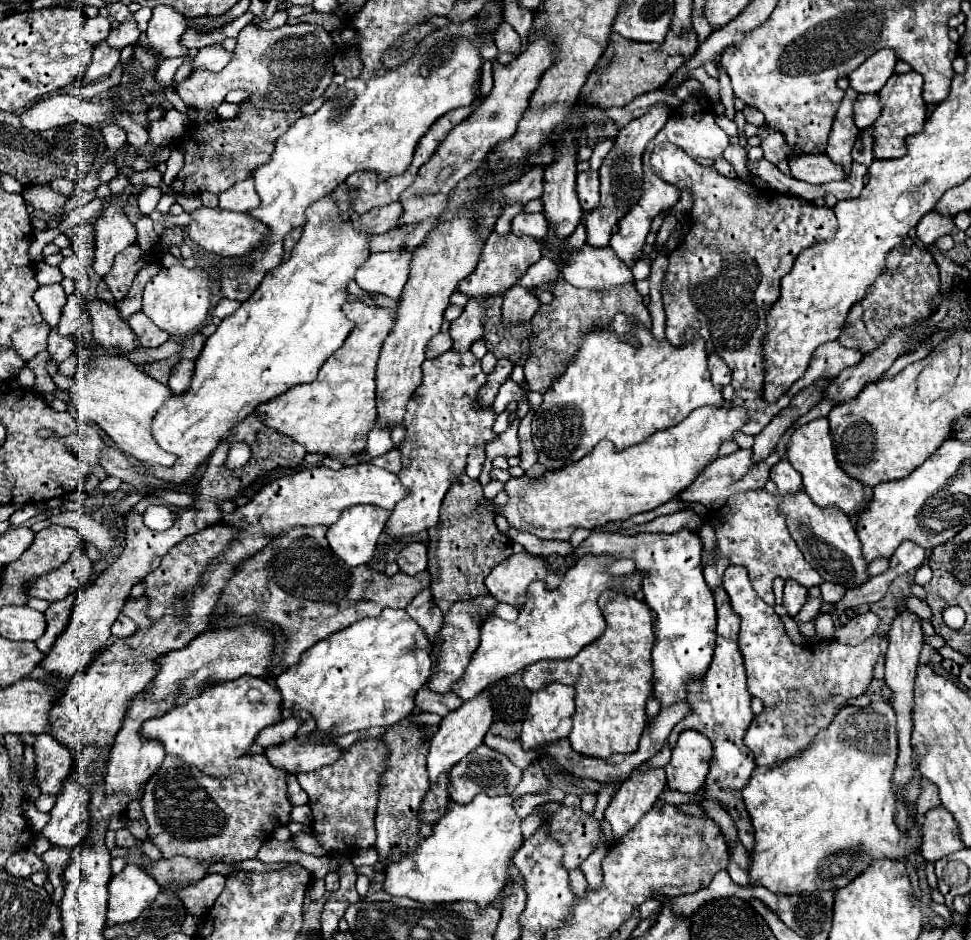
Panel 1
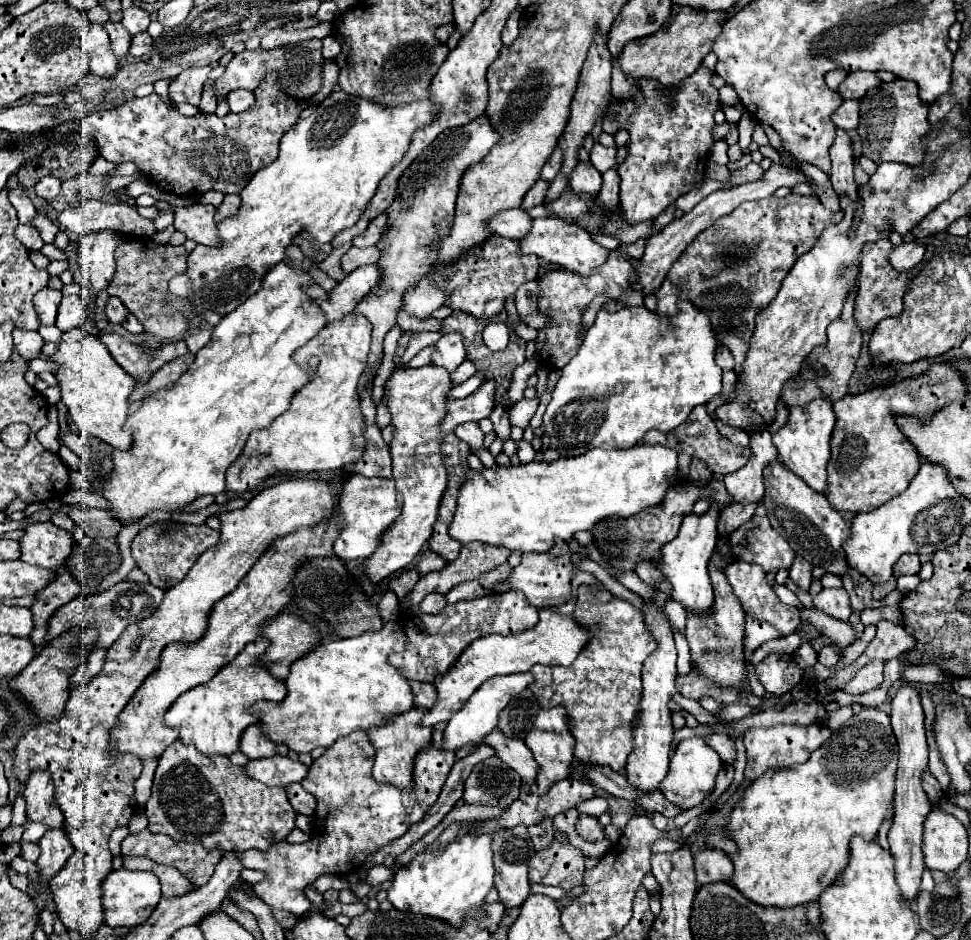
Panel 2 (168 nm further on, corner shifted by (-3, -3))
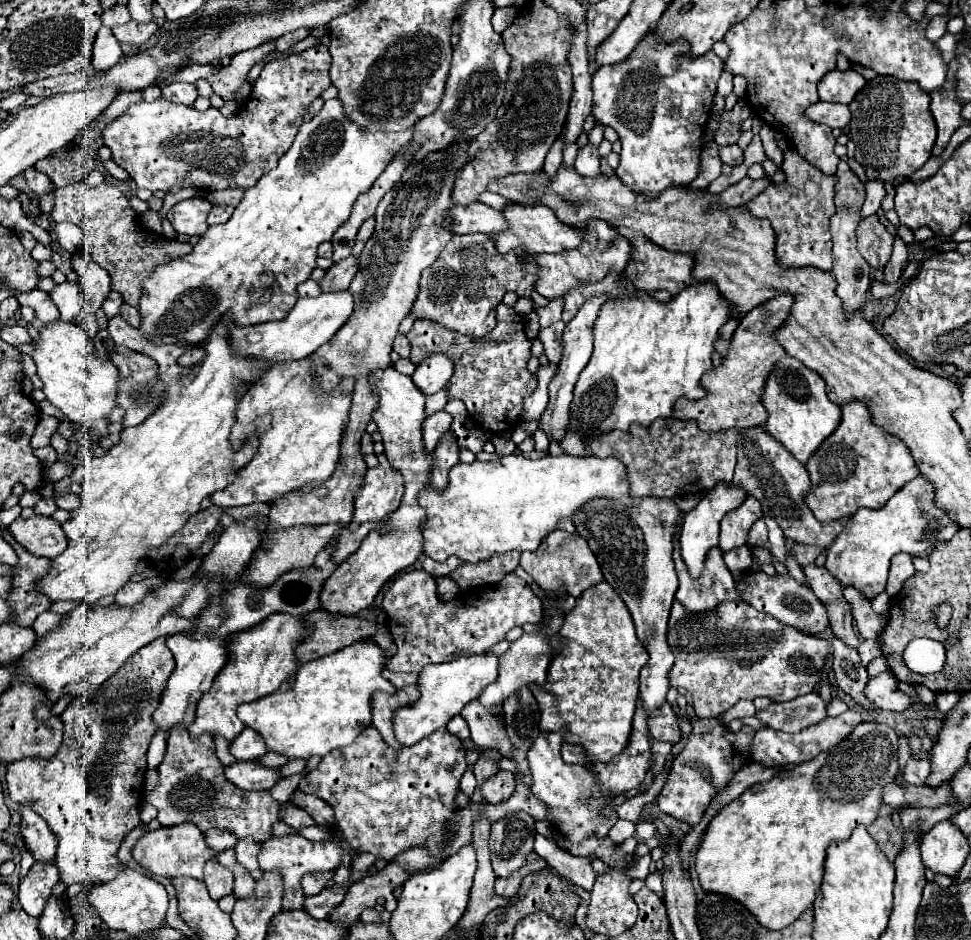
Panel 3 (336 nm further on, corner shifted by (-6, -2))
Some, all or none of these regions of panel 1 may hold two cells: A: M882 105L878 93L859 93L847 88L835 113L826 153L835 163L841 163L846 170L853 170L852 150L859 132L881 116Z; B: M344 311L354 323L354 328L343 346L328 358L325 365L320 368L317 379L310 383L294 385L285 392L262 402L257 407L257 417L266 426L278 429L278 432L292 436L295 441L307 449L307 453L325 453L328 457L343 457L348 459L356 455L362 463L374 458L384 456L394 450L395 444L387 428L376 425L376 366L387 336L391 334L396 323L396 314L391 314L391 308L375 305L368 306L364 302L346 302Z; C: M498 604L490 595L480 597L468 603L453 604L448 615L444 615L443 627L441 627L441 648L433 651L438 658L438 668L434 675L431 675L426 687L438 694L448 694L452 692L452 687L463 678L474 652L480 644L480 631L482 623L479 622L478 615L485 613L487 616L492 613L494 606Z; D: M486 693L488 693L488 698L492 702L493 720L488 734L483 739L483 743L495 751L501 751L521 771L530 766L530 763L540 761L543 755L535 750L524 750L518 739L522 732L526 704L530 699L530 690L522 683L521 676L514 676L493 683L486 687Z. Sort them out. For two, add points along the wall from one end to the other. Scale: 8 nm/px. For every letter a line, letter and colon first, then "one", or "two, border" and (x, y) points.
A: two, border (860, 93), (853, 104), (853, 112), (855, 124), (861, 130)
B: two, border (376, 425), (367, 433), (367, 441), (357, 455)
C: one
D: two, border (488, 732), (490, 731), (495, 735), (509, 739), (517, 739)

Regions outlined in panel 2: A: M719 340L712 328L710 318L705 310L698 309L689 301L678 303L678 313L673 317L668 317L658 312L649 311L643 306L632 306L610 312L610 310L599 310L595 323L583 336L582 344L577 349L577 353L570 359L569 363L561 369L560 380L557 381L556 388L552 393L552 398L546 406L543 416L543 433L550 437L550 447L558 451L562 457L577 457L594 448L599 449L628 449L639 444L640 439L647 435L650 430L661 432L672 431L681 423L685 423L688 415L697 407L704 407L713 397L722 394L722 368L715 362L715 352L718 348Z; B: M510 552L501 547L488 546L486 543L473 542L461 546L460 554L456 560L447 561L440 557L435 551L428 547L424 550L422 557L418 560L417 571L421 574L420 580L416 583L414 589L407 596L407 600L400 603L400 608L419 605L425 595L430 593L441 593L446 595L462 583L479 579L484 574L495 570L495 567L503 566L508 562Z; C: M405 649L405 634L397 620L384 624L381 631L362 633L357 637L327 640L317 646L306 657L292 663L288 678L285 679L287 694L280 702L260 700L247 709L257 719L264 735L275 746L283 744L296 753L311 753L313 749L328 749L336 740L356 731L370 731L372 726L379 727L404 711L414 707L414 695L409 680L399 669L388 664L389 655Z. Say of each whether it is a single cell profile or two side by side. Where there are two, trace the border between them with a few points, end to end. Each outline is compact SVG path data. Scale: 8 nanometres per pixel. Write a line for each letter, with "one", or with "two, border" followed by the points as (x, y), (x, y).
A: one
B: two, border (448, 561), (440, 570), (427, 572), (421, 576)
C: one

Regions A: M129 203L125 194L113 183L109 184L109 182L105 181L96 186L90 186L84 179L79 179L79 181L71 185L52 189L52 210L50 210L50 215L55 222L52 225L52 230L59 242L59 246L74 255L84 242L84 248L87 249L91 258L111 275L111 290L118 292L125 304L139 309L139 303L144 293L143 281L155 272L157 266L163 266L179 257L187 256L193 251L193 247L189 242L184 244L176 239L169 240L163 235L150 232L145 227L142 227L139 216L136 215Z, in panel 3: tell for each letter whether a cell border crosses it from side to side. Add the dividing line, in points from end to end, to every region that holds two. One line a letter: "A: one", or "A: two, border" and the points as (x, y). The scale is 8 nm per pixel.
A: two, border (55, 223), (70, 221), (75, 224), (83, 235), (83, 241)

